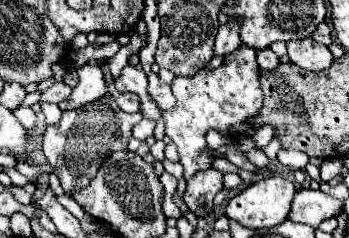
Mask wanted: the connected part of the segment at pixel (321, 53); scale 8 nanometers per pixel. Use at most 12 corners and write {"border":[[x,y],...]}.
{"border":[[311,37],[287,43],[291,63],[323,71],[333,63],[329,47]]}

